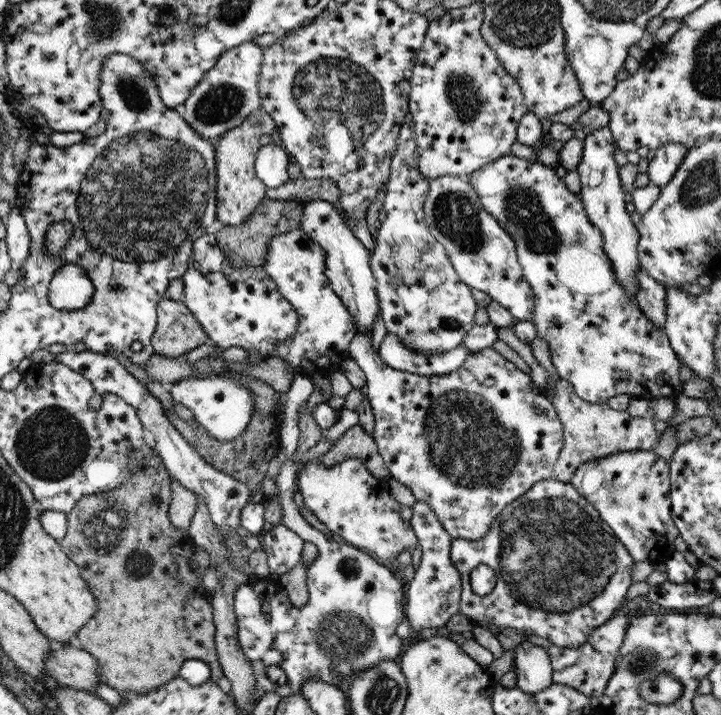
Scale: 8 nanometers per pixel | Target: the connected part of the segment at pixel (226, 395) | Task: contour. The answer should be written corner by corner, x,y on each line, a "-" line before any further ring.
213,376
212,379
187,379
174,383
169,386
169,394
174,403
180,403
190,408
194,412
194,419
214,438
219,441
230,441
240,437
250,423
250,418
254,412
253,395
241,385
233,382
231,376

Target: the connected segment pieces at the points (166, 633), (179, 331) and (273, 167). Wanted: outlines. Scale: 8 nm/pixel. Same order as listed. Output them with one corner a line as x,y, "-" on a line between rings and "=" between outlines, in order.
154,452
150,457
146,457
146,461
142,461
142,465
132,473
132,477
130,477
128,481
124,481
121,486
109,492
81,496
78,503
67,514
67,532
64,538
58,541
58,544
68,557
70,557
70,560
73,560
74,563
80,567
80,575
84,577
86,583
88,583
88,587
90,587
90,591
94,593
94,597
96,597
96,601
98,601
96,614
90,616
90,620
78,630
75,643
80,648
86,649
96,658
96,661
98,661
98,675
100,675
102,682
124,694
146,694
146,692
150,692
150,690
154,690
154,688
160,688
160,686
168,684
170,680
174,680
176,676
179,676
182,663
188,659
198,659
206,662
210,667
214,682
218,682
218,680
224,676
222,666
216,654
214,641
216,626
213,620
213,608
208,598
209,592
206,591
203,586
203,575
191,569
191,558
195,551
195,544
192,542
188,531
182,531
182,528
174,526
174,524
171,523
170,515
168,515
171,497
173,496
171,482
172,480
165,469
161,457
=
164,298
156,310
158,323
152,335
155,355
177,358
207,342
209,336
182,300
=
274,143
261,146
255,158
256,174
267,188
278,188
289,181
289,159
283,148

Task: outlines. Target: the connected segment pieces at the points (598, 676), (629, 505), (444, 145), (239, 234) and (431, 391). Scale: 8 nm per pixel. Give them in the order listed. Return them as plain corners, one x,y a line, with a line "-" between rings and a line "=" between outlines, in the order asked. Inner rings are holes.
615,614
608,619
578,648
562,648
556,645
547,647
548,656
553,668
553,684
566,684
572,686
590,697
598,697
604,692
614,670
616,670
616,658
620,654
619,649
624,643
625,627
630,624
625,615
=
653,450
617,452
581,464
570,484
598,512
624,544
635,562
667,561
673,554
679,530
672,519
670,467
=
472,3
463,8
447,10
440,18
430,21
424,35
411,76
408,104
409,113
414,118
416,166
428,181
444,174
467,179
485,164
511,154
520,119
530,112
518,80
506,72
496,52
486,44
480,32
482,20
482,3
=
264,197
256,210
238,226
223,226
215,235
218,244
230,260
230,266
242,269
246,266
263,266
266,262
267,248
272,236
284,234
300,227
300,216
305,202
294,198
287,201
272,200
=
358,332
348,348
349,356
358,363
358,366
366,373
366,386
368,387
368,401
376,419
373,438
380,455
383,456
386,468
392,479
398,480
412,490
416,501
426,502
434,510
434,514
442,523
442,528
450,536
466,540
478,540
490,529
496,516
508,504
523,496
534,484
551,478
554,465
558,460
560,449
564,446
563,427
558,419
556,409
548,398
547,391
536,386
529,374
519,370
512,362
506,360
492,347
485,348
472,354
465,364
446,375
422,376
393,370
382,363
379,355
372,350
372,332

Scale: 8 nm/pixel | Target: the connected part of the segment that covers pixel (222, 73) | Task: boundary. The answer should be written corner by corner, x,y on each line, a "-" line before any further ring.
246,42
222,53
216,64
198,81
190,96
185,100
184,120
215,145
218,138
240,126
250,114
263,110
262,95
260,95
260,70
263,60
263,47

